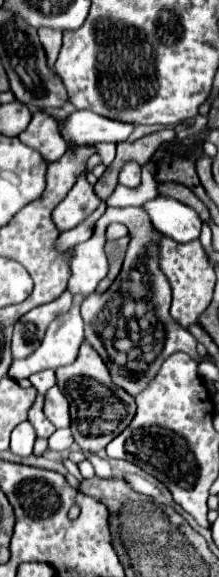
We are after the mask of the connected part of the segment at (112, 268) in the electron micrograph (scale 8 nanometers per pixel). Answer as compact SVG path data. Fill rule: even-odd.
M129 234L123 236L123 238L119 238L119 240L113 240L113 242L107 242L105 244L105 252L107 252L107 258L109 258L109 274L101 280L97 292L109 290L109 286L117 278L117 274L121 270L121 264L123 264L123 258L125 258L127 246L129 246Z

